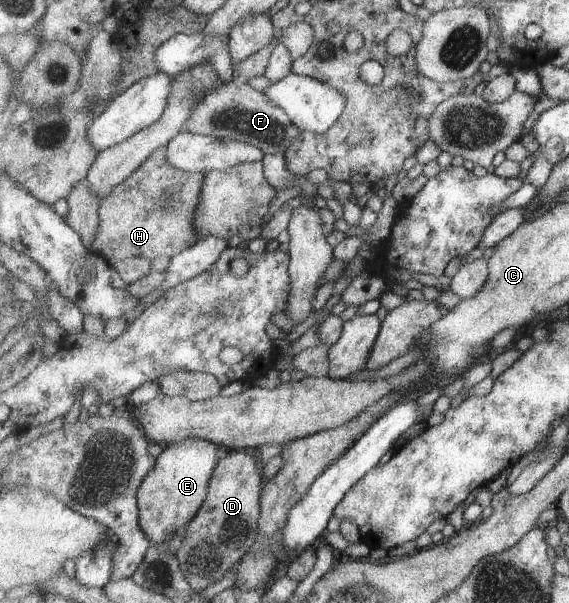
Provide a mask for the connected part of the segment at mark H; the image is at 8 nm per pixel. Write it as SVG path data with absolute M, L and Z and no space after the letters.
M161 146L123 184L117 186L109 196L100 199L99 232L95 236L95 242L91 244L91 249L114 266L117 262L129 258L145 257L151 260L161 256L172 258L195 246L198 241L193 220L203 194L205 178L207 173L191 173L173 166L167 156L167 146Z

